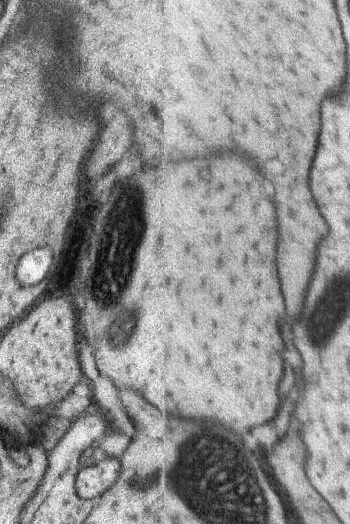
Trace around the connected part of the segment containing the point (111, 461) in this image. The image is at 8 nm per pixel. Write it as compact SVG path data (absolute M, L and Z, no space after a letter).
M105 458L97 464L87 461L78 469L74 479L76 494L84 500L95 500L117 479L121 463L117 458Z

